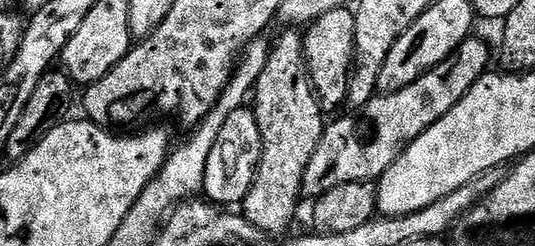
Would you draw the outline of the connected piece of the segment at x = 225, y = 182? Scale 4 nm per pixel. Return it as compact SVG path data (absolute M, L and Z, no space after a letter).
M246 106L235 110L235 114L231 114L231 118L223 122L223 130L219 130L219 138L215 138L215 150L211 150L211 158L207 158L204 195L218 206L240 205L251 190L260 164L259 122L255 118L252 107Z

